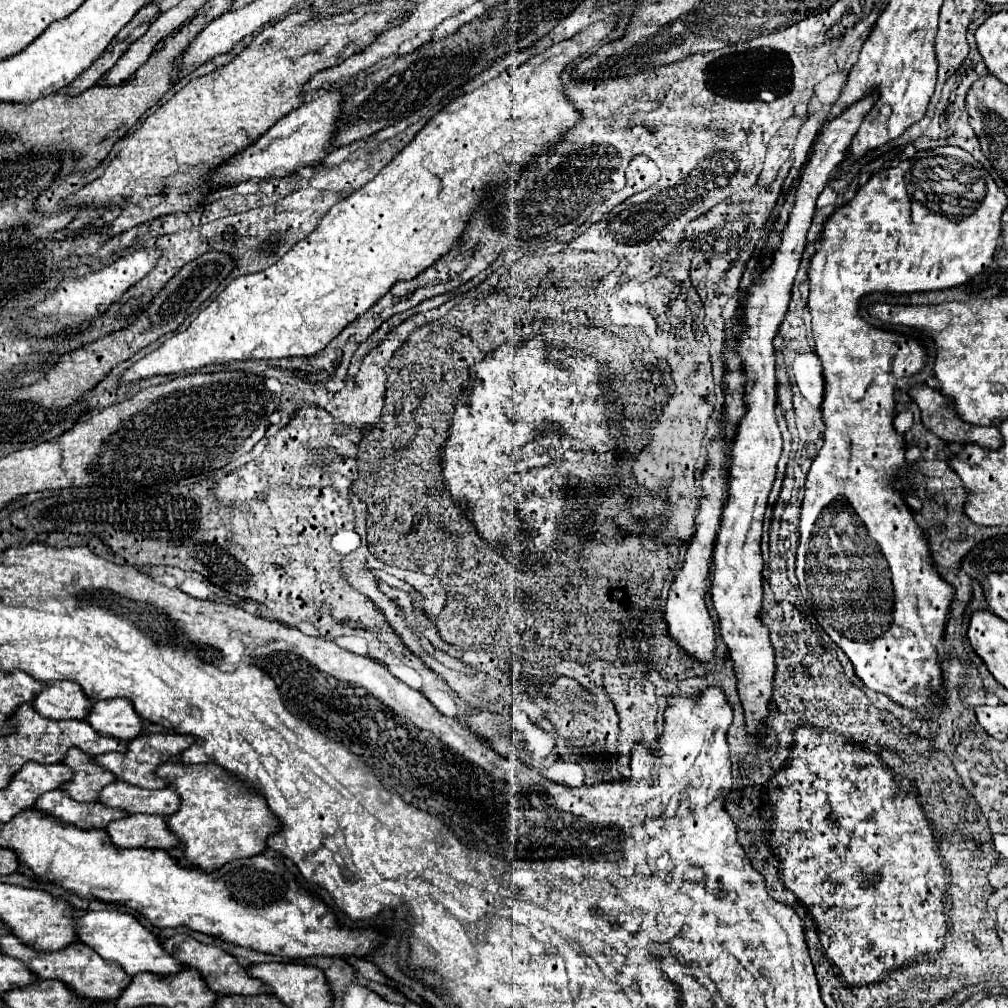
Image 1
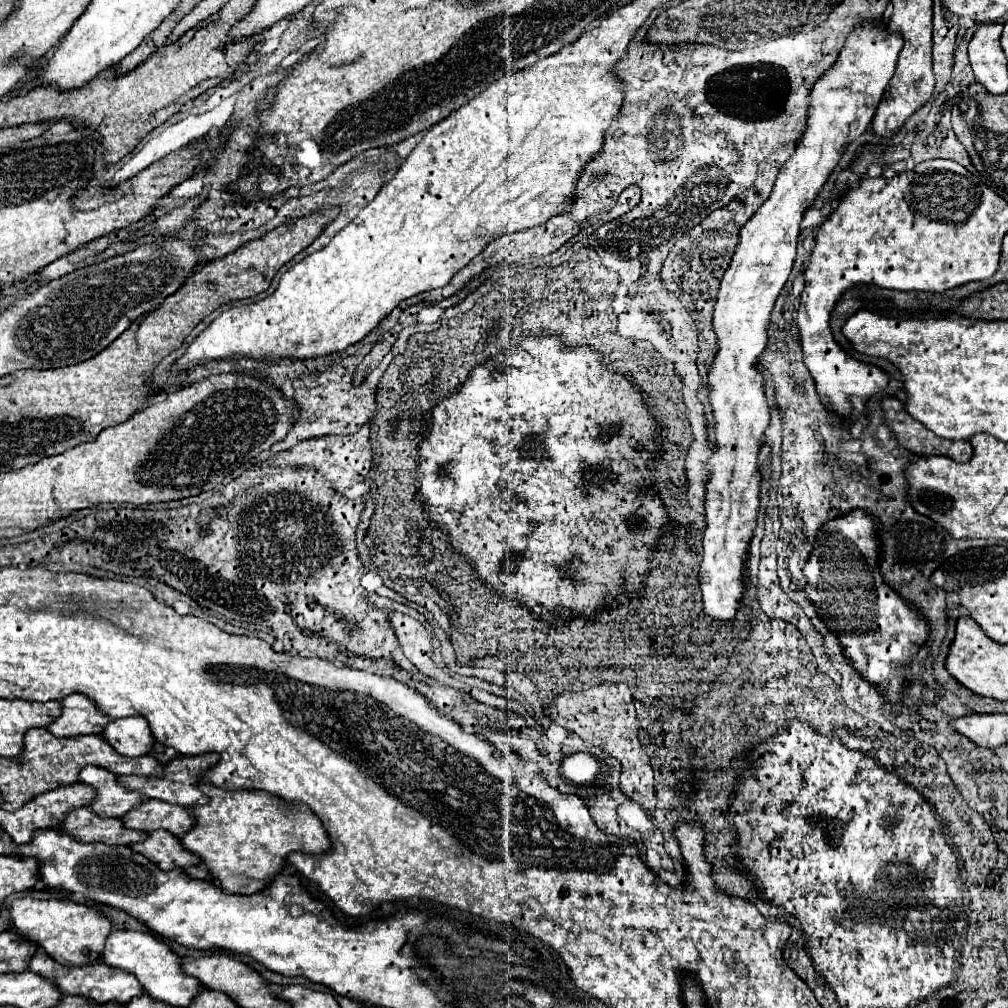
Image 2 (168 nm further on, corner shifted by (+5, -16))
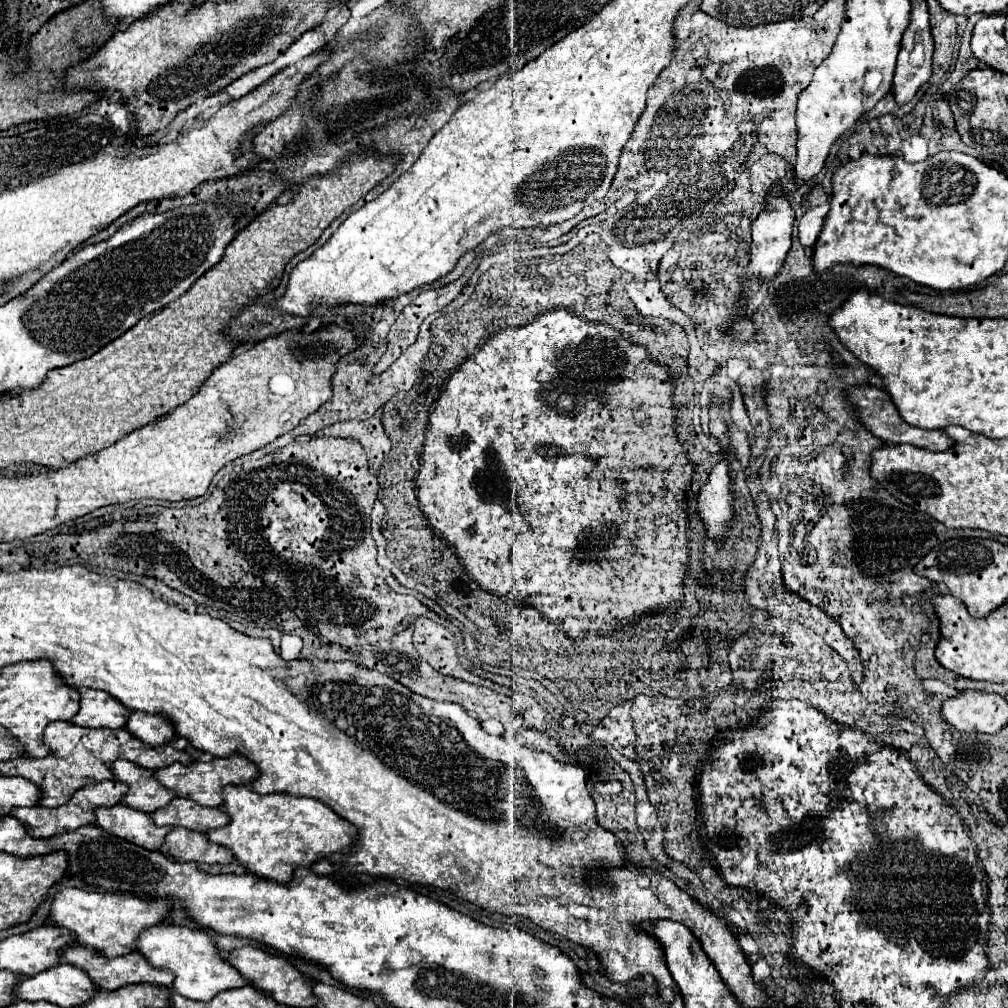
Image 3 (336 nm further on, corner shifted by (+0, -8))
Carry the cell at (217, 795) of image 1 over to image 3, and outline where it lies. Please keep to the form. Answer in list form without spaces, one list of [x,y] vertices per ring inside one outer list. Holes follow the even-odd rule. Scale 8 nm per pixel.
[[[226,786],[222,796],[224,812],[230,816],[230,824],[210,830],[208,838],[216,844],[228,846],[236,860],[244,864],[248,872],[260,878],[290,882],[292,872],[298,866],[310,868],[330,854],[348,852],[358,836],[358,830],[350,822],[314,798],[254,794],[254,790],[248,786]]]

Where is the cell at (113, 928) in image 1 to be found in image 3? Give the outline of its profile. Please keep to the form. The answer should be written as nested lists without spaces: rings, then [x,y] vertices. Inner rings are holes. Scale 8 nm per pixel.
[[[160,924],[150,930],[144,930],[138,938],[138,952],[154,966],[154,968],[168,968],[176,974],[172,988],[190,1000],[208,1002],[222,990],[242,988],[252,984],[244,978],[236,968],[232,968],[226,958],[222,958],[218,944],[208,936],[206,930],[186,928],[186,926],[170,926]]]

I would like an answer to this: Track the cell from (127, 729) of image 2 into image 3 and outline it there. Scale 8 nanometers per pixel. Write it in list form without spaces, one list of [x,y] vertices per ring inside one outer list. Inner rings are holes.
[[[132,712],[126,730],[134,736],[138,736],[144,744],[150,746],[160,746],[168,744],[170,740],[176,738],[174,724],[170,718],[162,714],[148,714],[148,712]]]

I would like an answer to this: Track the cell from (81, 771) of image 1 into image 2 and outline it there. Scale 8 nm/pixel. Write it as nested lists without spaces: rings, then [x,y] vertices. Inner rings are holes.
[[[85,766],[79,772],[79,782],[89,784],[95,790],[95,800],[89,808],[101,818],[121,818],[125,812],[129,812],[133,806],[139,806],[141,800],[145,800],[141,794],[119,786],[115,774],[99,766]]]

